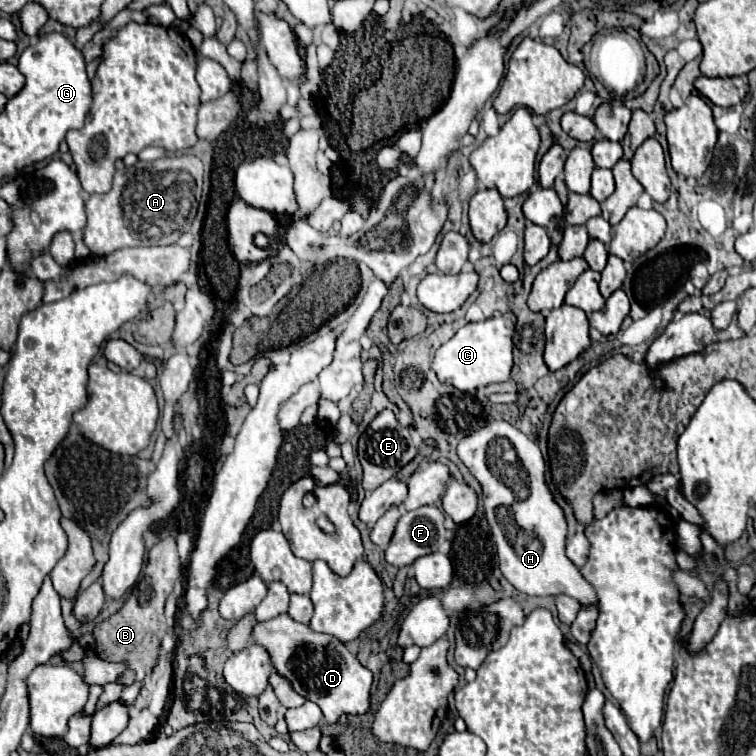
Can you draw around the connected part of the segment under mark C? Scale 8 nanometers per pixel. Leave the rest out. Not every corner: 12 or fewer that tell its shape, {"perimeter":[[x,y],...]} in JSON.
{"perimeter":[[514,314],[468,322],[434,356],[462,392],[506,382]]}

